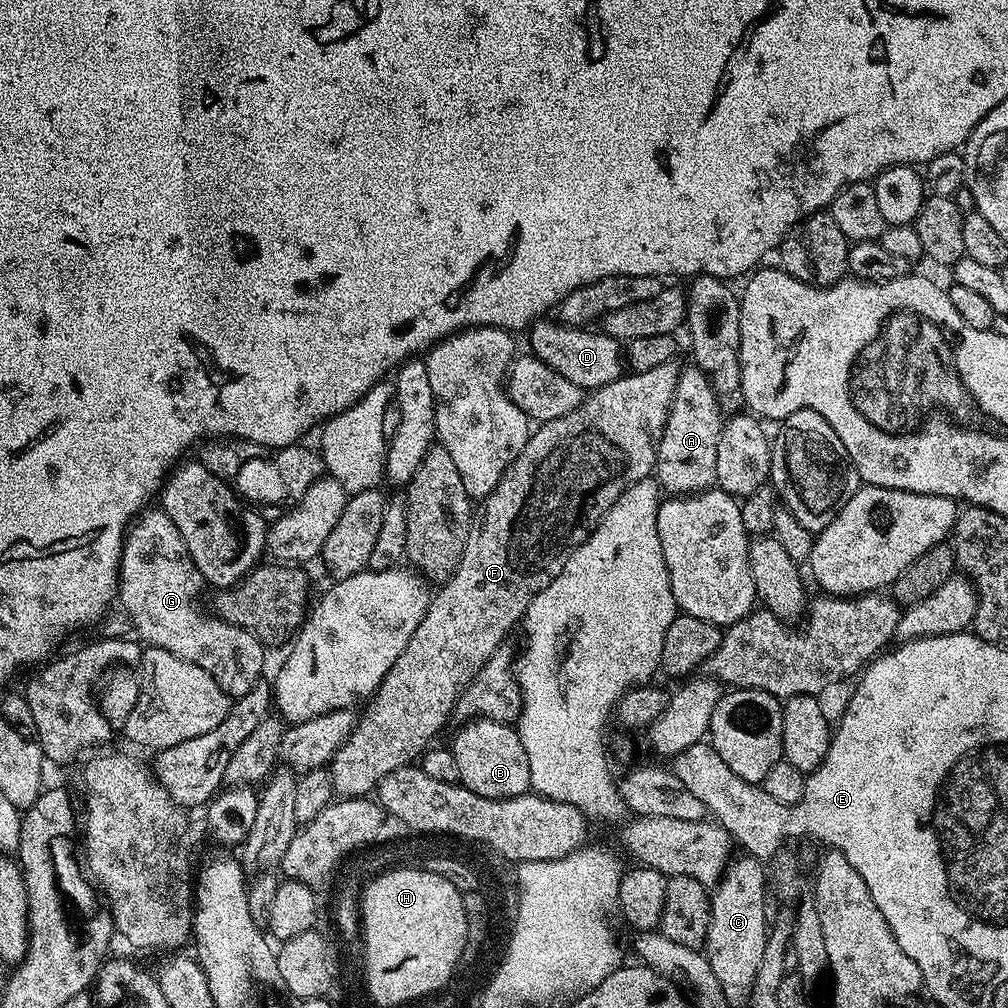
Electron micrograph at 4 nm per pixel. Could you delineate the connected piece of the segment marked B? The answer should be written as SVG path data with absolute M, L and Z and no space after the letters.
M472 718L465 724L468 725L450 741L454 762L458 762L460 784L482 798L510 800L515 796L525 795L532 787L530 782L530 758L526 758L526 750L520 741L519 731L513 725L503 724L497 720Z

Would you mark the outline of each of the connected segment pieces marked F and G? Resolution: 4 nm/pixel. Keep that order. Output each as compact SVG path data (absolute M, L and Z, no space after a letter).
M675 359L662 362L662 366L654 366L654 370L646 370L645 372L632 372L619 376L614 382L610 382L606 386L589 391L584 397L583 403L579 404L570 414L566 414L562 418L554 418L553 420L545 420L539 425L540 428L529 435L528 441L524 449L518 454L518 458L514 458L514 462L504 471L504 477L498 482L498 486L491 492L489 496L483 497L481 506L478 508L478 515L475 517L472 529L468 531L468 541L464 547L464 553L460 559L460 565L456 571L452 573L450 579L443 581L439 585L440 588L435 589L434 595L429 599L428 609L424 611L422 622L418 626L418 630L414 630L414 634L410 638L410 642L406 642L406 650L402 650L402 654L398 654L398 662L394 662L392 669L386 674L386 678L381 682L380 687L376 689L371 697L368 709L356 721L356 729L350 734L348 741L344 743L335 756L330 761L330 771L332 774L332 790L333 793L339 794L344 798L363 798L375 789L382 778L386 778L386 774L390 774L399 768L409 767L413 762L419 761L423 757L426 749L433 743L432 740L444 728L444 723L456 712L456 701L460 699L460 693L464 687L473 680L478 674L478 670L482 670L482 666L491 658L494 653L500 651L504 640L512 632L512 627L519 625L524 619L524 615L528 612L530 602L534 602L534 598L538 594L542 594L542 590L546 590L546 586L550 586L550 582L554 582L558 578L558 574L562 574L562 566L566 566L566 562L570 558L570 554L582 542L588 540L588 535L596 529L602 522L602 518L610 510L610 506L614 506L614 502L618 502L620 495L629 488L631 484L636 484L639 480L649 479L653 475L656 467L656 444L654 443L654 432L648 429L648 420L653 416L665 415L672 405L672 399L675 398L675 391L678 390L678 380L682 371L681 365L676 365Z
M148 510L129 527L124 537L124 553L120 556L120 583L118 585L118 600L126 613L135 635L145 645L170 650L170 654L178 654L178 658L186 658L186 662L194 662L194 666L202 666L229 698L239 698L246 695L252 687L261 683L260 671L264 668L265 645L258 637L247 632L245 628L234 626L220 619L219 615L207 616L200 605L200 587L205 587L206 581L200 571L194 566L190 554L186 550L186 542L182 534L178 534L178 526L170 522L164 511Z

